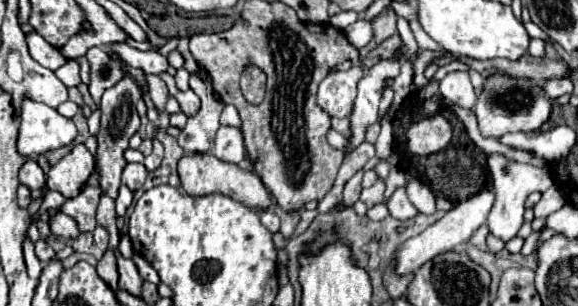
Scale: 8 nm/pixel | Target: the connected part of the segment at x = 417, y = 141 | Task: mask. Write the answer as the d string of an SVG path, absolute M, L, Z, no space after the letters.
M433 115L415 121L407 129L407 151L413 155L431 155L449 145L453 137L453 127L443 115Z

